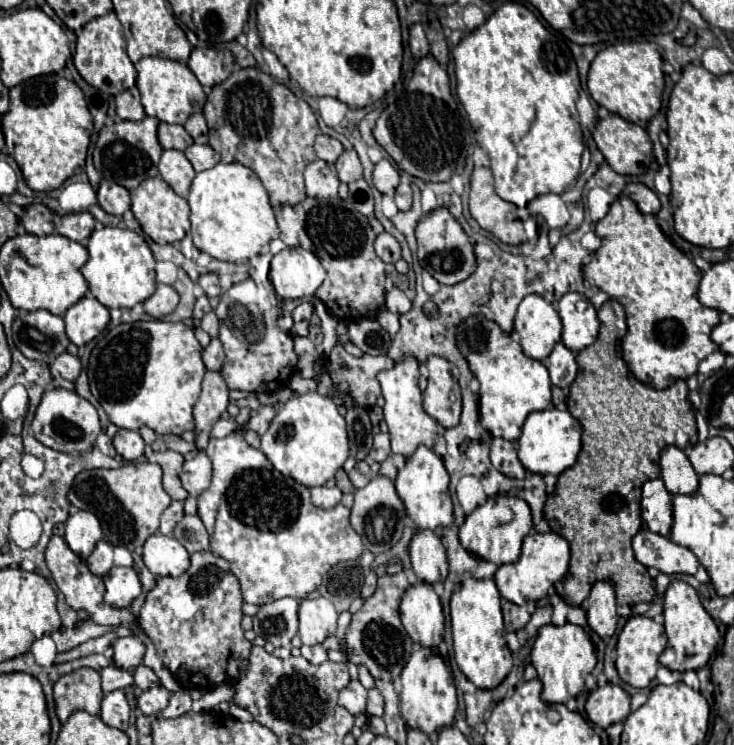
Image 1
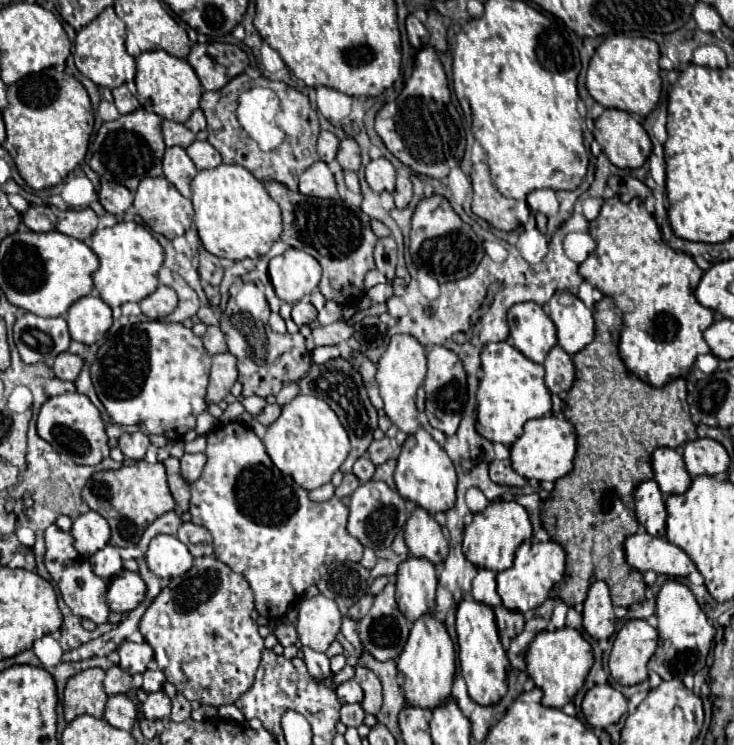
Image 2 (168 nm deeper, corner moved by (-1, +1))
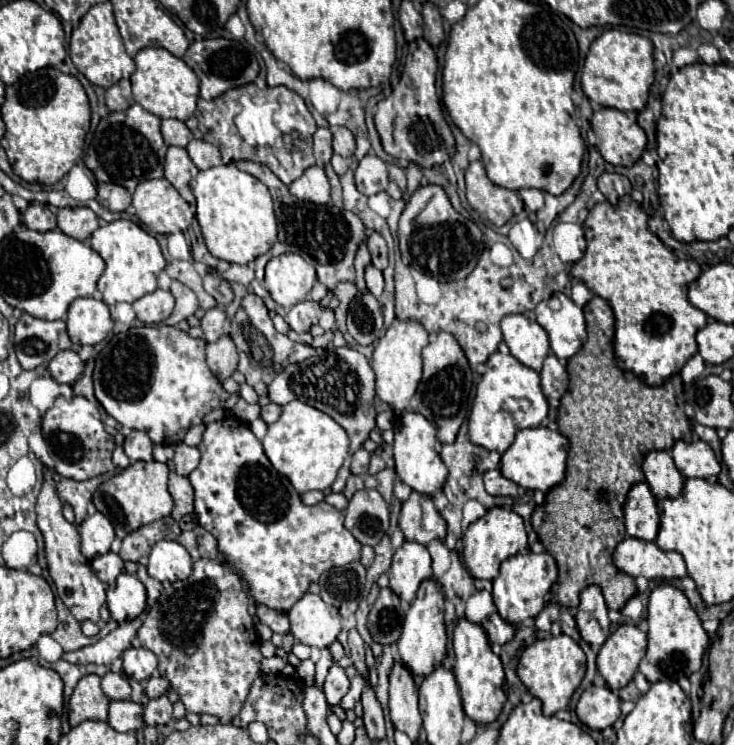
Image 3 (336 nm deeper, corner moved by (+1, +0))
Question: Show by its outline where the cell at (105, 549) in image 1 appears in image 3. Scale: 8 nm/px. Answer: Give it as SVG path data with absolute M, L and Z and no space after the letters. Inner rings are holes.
M108 551L106 555L100 555L96 559L90 561L94 573L108 585L112 585L116 581L116 577L124 571L124 561L120 559L120 555Z

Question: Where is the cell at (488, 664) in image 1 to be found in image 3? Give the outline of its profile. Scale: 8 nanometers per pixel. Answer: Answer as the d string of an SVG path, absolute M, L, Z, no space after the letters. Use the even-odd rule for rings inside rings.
M466 617L458 619L454 629L454 653L456 653L456 665L454 665L454 677L462 695L464 713L474 719L476 723L492 723L502 711L502 705L506 701L504 693L504 669L500 657L492 651L488 635L482 625L470 623Z

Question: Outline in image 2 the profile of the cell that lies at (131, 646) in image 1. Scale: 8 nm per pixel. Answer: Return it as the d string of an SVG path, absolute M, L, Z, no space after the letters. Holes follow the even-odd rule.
M126 640L118 648L118 654L120 654L120 668L126 670L130 676L142 674L148 668L150 660L154 658L154 652L146 642L136 644L136 642L130 642L130 640Z

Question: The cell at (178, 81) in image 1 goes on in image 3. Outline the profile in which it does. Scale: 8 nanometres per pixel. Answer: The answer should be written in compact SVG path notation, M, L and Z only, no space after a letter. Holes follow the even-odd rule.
M146 47L136 57L136 71L132 73L132 95L138 105L158 115L160 119L186 121L194 115L198 103L198 77L194 71L176 55L162 47Z

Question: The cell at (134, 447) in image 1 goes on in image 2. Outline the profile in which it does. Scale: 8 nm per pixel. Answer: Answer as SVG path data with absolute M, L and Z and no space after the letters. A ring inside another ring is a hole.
M140 430L134 434L122 434L120 436L120 450L130 460L142 460L148 446L150 446L150 438Z

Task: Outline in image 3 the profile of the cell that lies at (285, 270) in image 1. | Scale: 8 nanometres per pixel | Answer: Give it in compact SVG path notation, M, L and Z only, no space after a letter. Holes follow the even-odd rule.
M284 253L272 257L266 265L266 281L272 299L284 309L304 301L316 283L316 271L306 259L296 253Z

